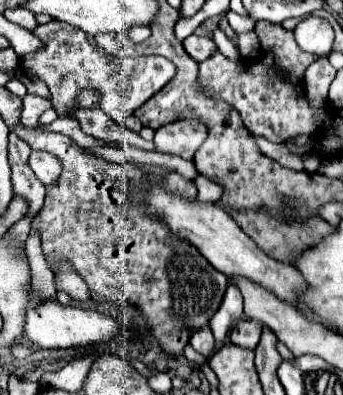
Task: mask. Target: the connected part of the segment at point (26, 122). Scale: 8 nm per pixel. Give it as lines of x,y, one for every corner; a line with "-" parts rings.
26,95
22,101
24,101
24,109
22,109
22,113
20,113
20,117
22,117
20,121
22,121
24,127
34,127
36,121
38,121
38,117
40,117
46,109
52,107
48,99
34,97
34,95

